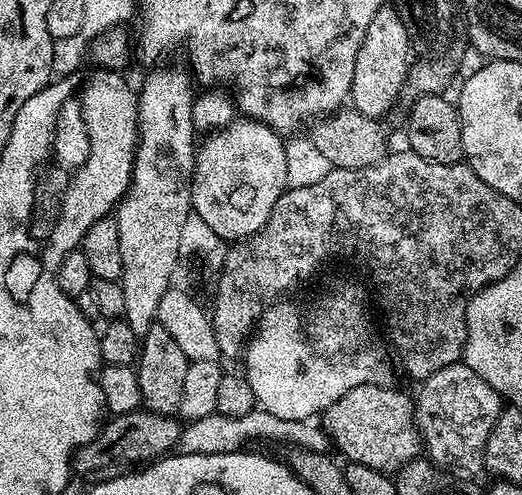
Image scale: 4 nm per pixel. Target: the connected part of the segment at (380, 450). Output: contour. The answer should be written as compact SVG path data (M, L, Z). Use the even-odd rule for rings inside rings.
M364 384L347 390L323 413L323 427L329 438L345 454L346 461L388 469L389 460L405 452L413 444L415 436L415 404L405 392L394 386Z

